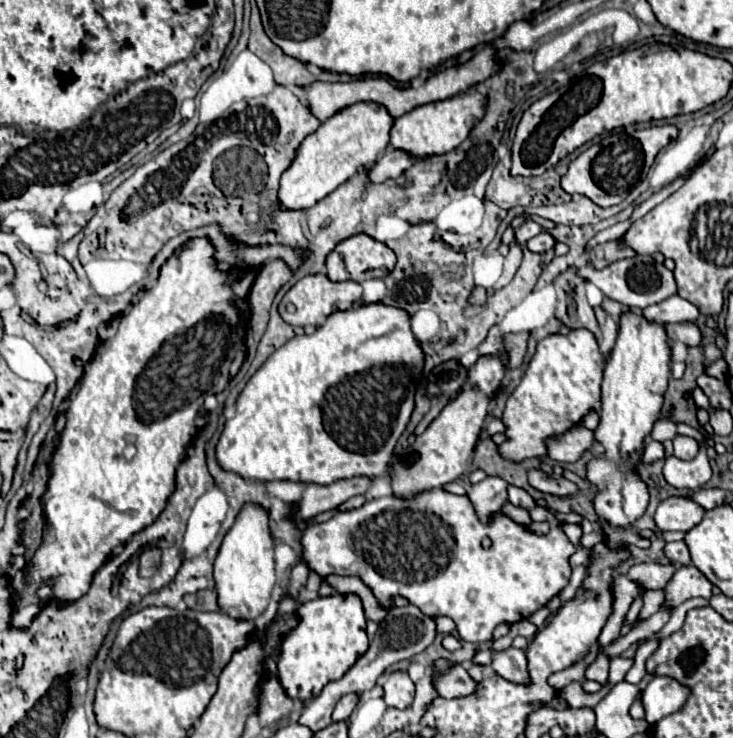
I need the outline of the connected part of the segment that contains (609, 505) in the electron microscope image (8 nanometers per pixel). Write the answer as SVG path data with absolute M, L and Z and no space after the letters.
M627 311L621 317L617 343L603 371L599 425L593 431L595 439L603 447L603 453L587 463L585 475L585 479L591 483L591 489L595 491L591 505L601 525L631 525L645 513L649 505L649 491L645 481L641 481L637 465L633 463L633 455L643 455L643 441L661 415L663 395L671 377L669 363L671 349L665 337L665 327L661 323L649 323L635 311Z

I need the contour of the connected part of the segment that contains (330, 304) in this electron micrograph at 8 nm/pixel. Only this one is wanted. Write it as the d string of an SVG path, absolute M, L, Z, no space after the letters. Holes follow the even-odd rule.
M315 273L315 275L305 275L303 279L299 279L291 289L289 293L285 293L281 305L279 305L279 315L283 321L287 321L289 325L313 325L313 327L319 327L327 321L327 317L335 311L345 311L345 309L351 309L353 305L357 305L361 301L361 287L353 281L345 281L345 283L333 283L327 279L327 275L323 273ZM291 301L292 307L297 307L295 313L287 313L285 311L285 305Z

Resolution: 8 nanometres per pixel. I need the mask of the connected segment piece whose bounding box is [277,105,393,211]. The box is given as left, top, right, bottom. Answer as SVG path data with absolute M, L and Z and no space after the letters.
M351 105L329 117L329 121L323 121L317 131L301 141L295 159L283 171L277 189L279 207L293 211L309 209L349 177L375 163L379 153L389 145L389 125L393 125L393 117L389 117L381 105Z

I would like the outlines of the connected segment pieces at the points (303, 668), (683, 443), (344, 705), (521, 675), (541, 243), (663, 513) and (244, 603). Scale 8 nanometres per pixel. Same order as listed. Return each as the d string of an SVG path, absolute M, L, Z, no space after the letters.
M329 595L317 597L297 607L299 623L281 637L277 675L289 697L307 701L317 697L321 689L335 679L341 679L349 667L367 651L369 641L365 633L365 613L357 595Z
M677 435L677 437L673 439L673 449L675 449L675 451L673 451L675 457L689 461L689 459L693 459L693 457L697 455L697 451L699 451L699 443L697 443L693 437Z
M349 693L349 695L341 697L337 701L337 705L335 705L333 721L345 721L345 719L349 719L349 715L351 715L353 707L357 705L357 701L359 701L359 695L355 695L355 693Z
M509 647L505 651L493 651L491 657L491 667L497 675L505 677L507 681L525 681L529 683L529 673L527 673L527 661L525 661L525 651Z
M539 233L539 235L535 235L535 237L531 237L529 241L527 241L527 249L529 251L533 251L533 253L551 253L553 251L553 245L555 245L555 239L549 235L549 233Z
M669 497L655 511L655 525L661 531L689 531L701 521L703 507L683 497Z
M245 505L235 525L225 535L215 559L215 593L217 605L223 615L253 621L257 619L271 599L275 575L275 545L267 527L267 513L257 505Z

